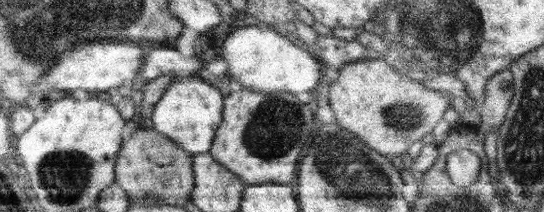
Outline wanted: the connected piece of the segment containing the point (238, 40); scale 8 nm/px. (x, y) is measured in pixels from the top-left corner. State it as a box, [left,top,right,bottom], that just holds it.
[224,25,326,95]

